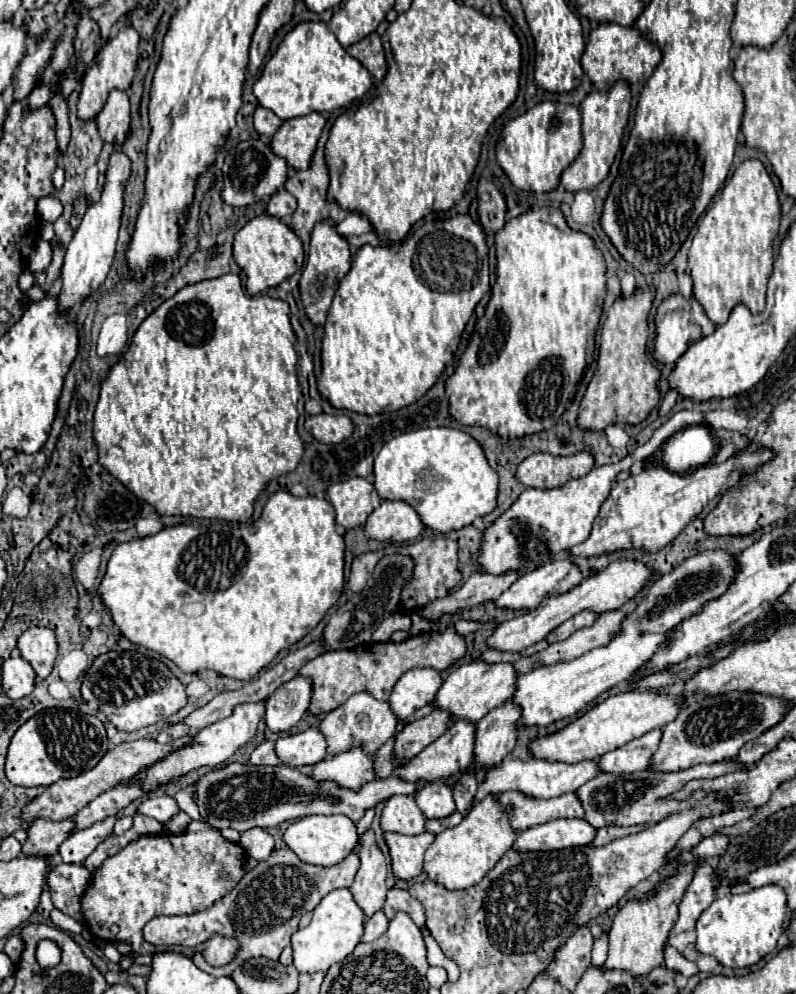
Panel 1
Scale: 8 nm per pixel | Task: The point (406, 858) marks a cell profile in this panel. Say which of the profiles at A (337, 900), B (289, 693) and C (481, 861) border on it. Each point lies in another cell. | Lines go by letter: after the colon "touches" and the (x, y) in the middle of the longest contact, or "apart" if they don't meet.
A: apart
B: apart
C: touches (425, 852)

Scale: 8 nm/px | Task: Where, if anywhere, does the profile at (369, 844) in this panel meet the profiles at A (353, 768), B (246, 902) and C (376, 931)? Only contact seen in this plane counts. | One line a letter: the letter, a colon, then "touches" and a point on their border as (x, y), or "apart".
A: apart
B: touches (357, 870)
C: touches (373, 914)

